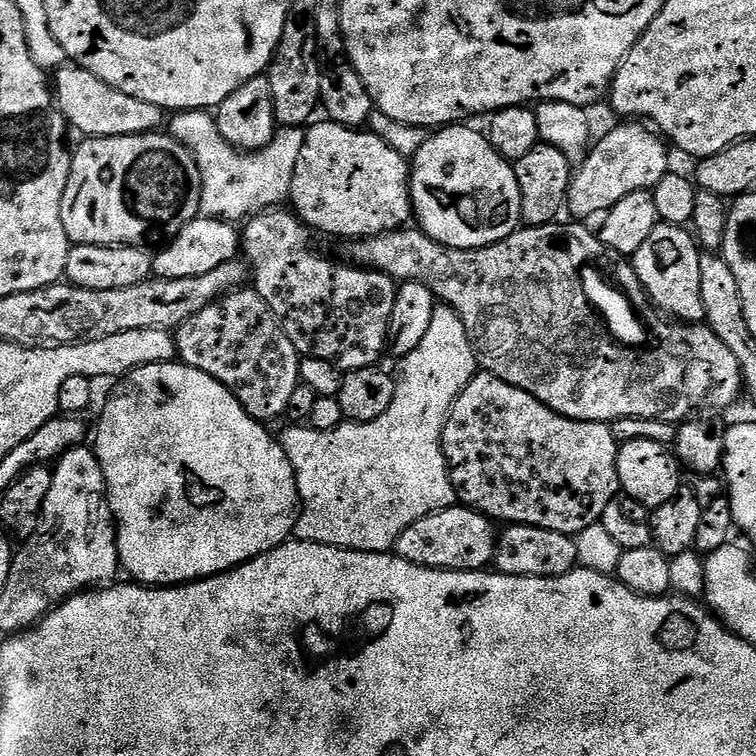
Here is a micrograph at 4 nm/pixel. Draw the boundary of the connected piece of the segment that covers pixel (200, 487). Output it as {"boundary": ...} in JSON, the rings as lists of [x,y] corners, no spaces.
{"boundary":[[[173,362],[170,364],[147,364],[141,368],[136,368],[133,372],[127,373],[123,377],[124,380],[116,388],[116,397],[109,402],[104,408],[104,413],[100,416],[100,429],[95,429],[94,440],[96,436],[96,444],[94,443],[94,451],[96,457],[100,459],[100,465],[102,466],[102,474],[106,478],[108,483],[108,501],[112,507],[112,517],[116,519],[116,537],[118,538],[118,548],[120,550],[120,563],[123,571],[129,572],[131,579],[135,583],[143,584],[145,586],[183,586],[191,584],[193,580],[204,580],[208,576],[217,576],[223,572],[229,572],[230,569],[238,567],[240,564],[250,562],[254,558],[258,558],[262,554],[266,554],[270,550],[274,550],[278,546],[282,546],[287,540],[293,539],[296,524],[300,520],[300,514],[302,511],[302,505],[300,503],[300,491],[296,485],[296,475],[294,470],[290,466],[290,458],[284,452],[284,445],[279,439],[276,440],[267,432],[265,425],[259,420],[255,420],[245,408],[240,405],[238,398],[232,393],[226,386],[222,386],[222,382],[218,382],[214,378],[210,378],[210,374],[206,374],[202,370],[192,368],[190,365],[183,362]]]}

